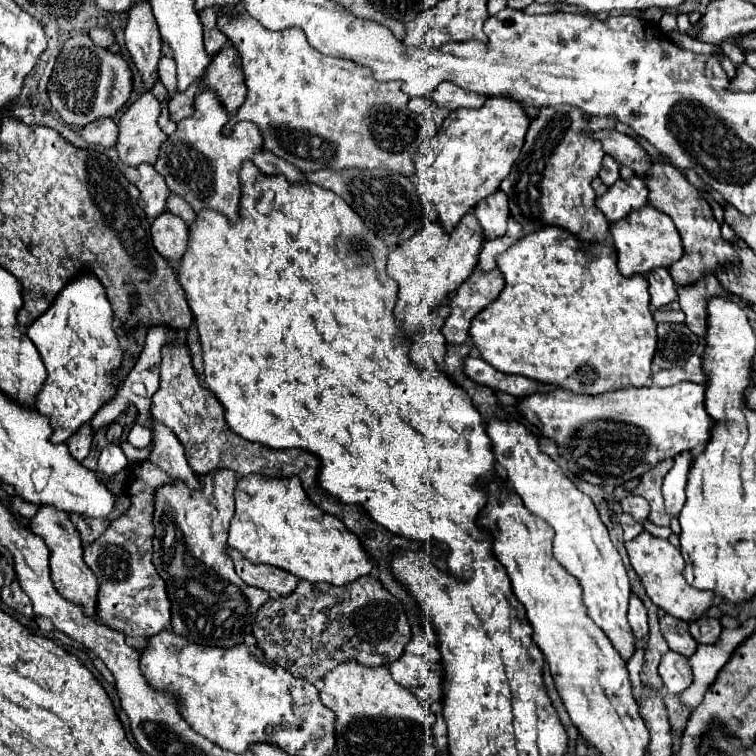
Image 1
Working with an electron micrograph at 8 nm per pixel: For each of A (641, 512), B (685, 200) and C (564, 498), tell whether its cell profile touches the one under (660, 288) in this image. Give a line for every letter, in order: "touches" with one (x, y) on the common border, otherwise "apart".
A: apart
B: touches (672, 277)
C: apart

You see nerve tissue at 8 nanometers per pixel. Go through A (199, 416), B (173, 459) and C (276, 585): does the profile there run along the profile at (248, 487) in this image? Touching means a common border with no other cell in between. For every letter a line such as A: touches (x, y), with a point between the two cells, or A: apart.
A: touches (279, 477)
B: apart
C: touches (264, 563)

